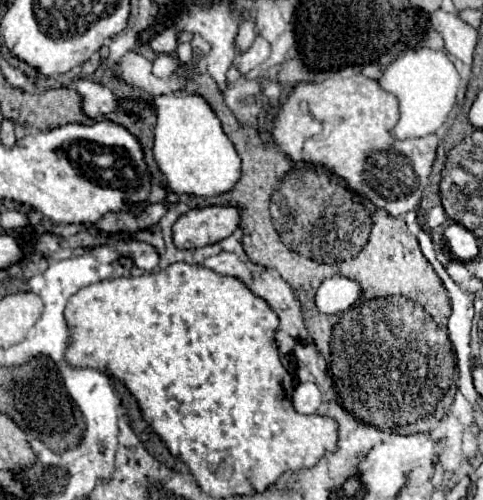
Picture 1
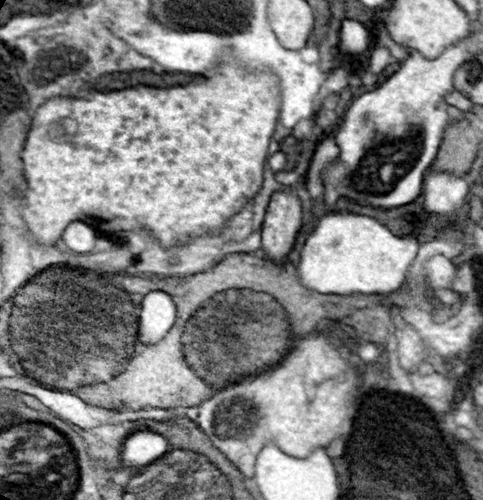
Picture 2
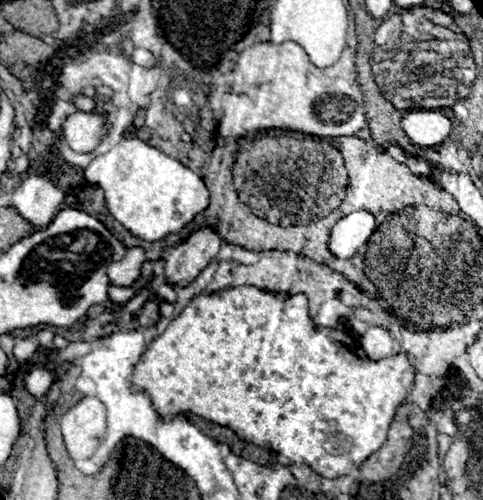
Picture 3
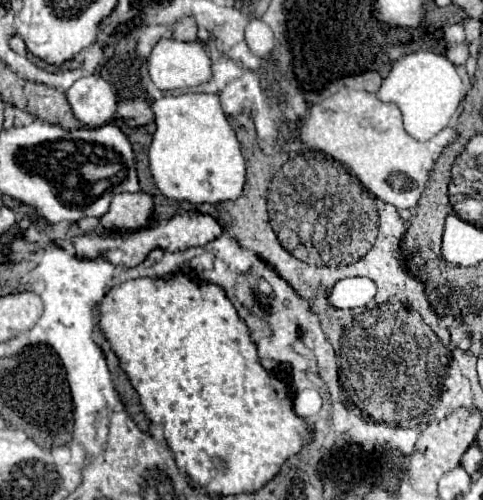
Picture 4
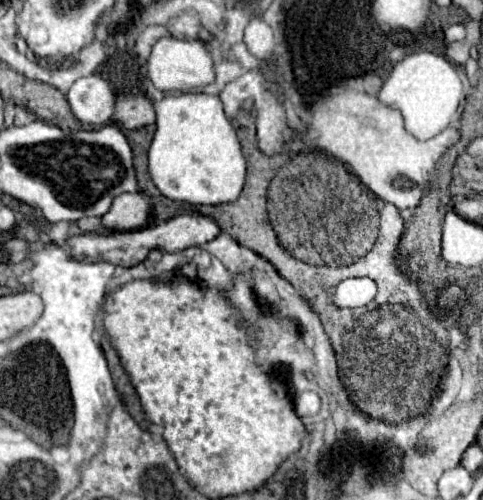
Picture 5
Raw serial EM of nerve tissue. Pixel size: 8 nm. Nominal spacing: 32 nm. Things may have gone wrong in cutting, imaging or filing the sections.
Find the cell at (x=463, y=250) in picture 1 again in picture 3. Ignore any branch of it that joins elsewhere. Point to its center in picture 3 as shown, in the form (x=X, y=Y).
(x=430, y=128)

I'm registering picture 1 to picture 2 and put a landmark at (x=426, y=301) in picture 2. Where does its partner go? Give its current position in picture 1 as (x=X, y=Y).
(x=199, y=64)

